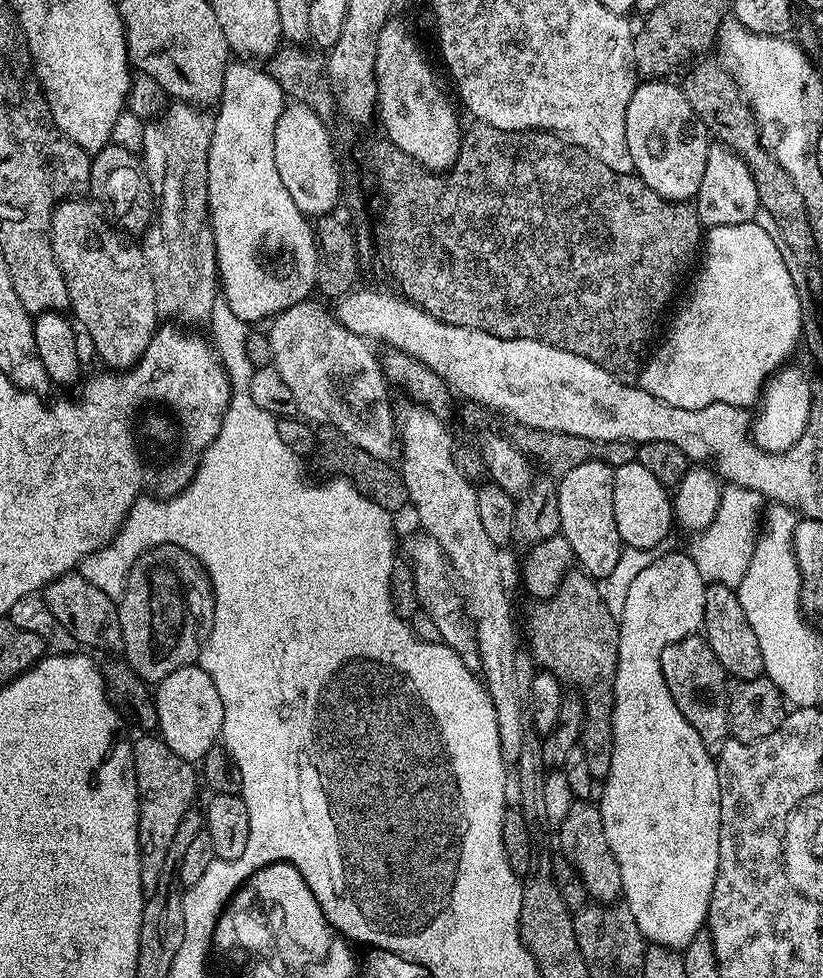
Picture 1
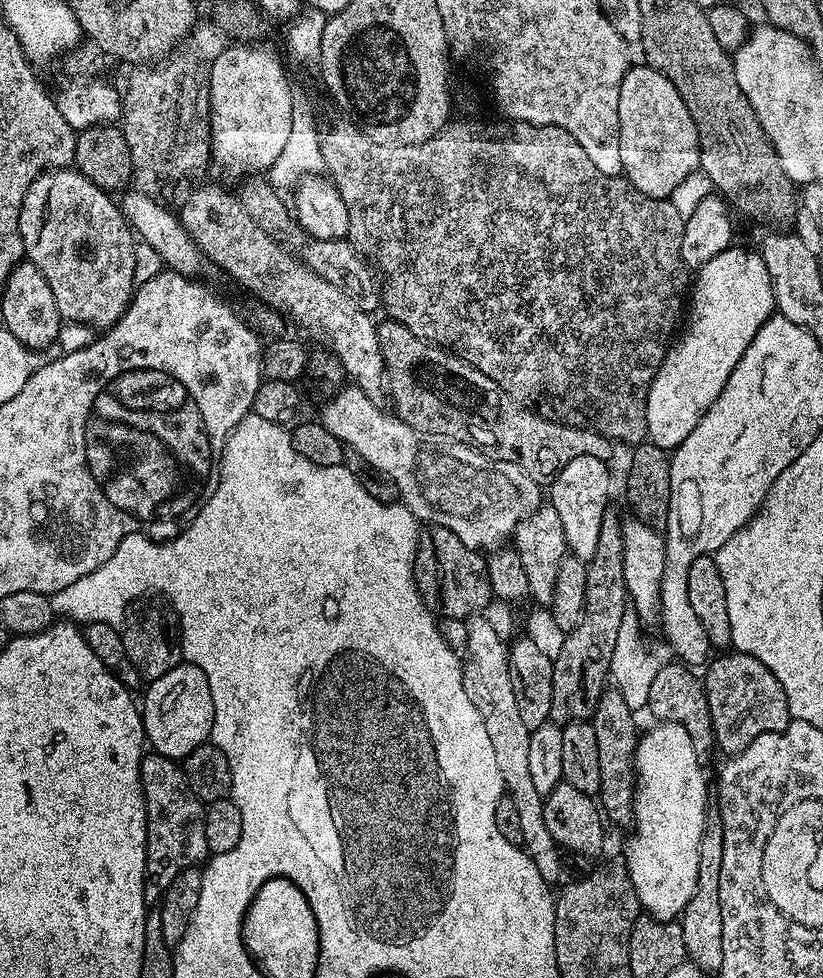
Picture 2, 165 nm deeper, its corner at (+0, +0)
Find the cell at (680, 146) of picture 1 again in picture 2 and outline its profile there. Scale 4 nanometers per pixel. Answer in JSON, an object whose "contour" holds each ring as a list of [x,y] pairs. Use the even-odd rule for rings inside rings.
{"contour":[[[647,66],[639,67],[629,67],[628,73],[622,78],[622,90],[618,90],[618,126],[623,175],[639,192],[646,194],[651,200],[667,200],[683,180],[700,167],[698,130],[674,82],[670,82],[670,78],[666,78],[658,70]]]}

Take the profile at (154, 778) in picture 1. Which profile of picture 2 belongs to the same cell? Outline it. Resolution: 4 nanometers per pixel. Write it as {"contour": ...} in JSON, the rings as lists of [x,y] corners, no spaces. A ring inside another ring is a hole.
{"contour":[[[149,751],[140,760],[140,781],[146,806],[148,855],[144,871],[144,903],[152,906],[182,870],[203,865],[210,853],[204,825],[205,805],[193,794],[185,769],[177,761]]]}

